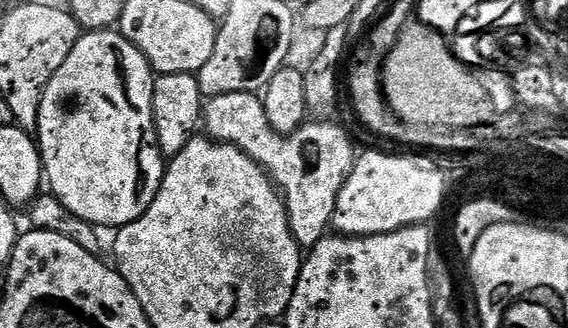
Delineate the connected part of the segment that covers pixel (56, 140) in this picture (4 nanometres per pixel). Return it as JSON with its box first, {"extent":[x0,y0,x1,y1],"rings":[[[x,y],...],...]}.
{"extent":[34,29,165,228],"rings":[[[115,29],[81,33],[70,56],[46,84],[34,131],[47,189],[76,218],[95,228],[119,228],[138,220],[150,208],[164,179],[165,155],[156,145],[152,119],[154,71],[142,52]]]}

